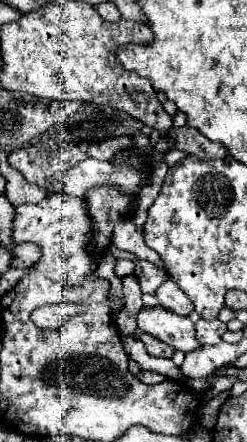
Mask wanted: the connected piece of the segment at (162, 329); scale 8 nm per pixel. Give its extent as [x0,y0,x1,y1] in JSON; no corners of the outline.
[137,306,201,352]

